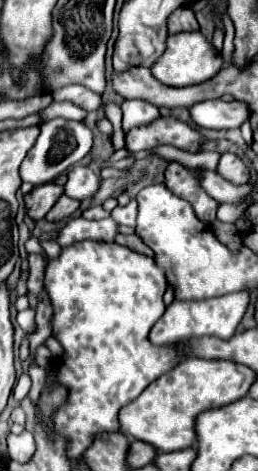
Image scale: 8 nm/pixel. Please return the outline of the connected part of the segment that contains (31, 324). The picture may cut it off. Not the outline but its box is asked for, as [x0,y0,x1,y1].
[17,311,35,335]

